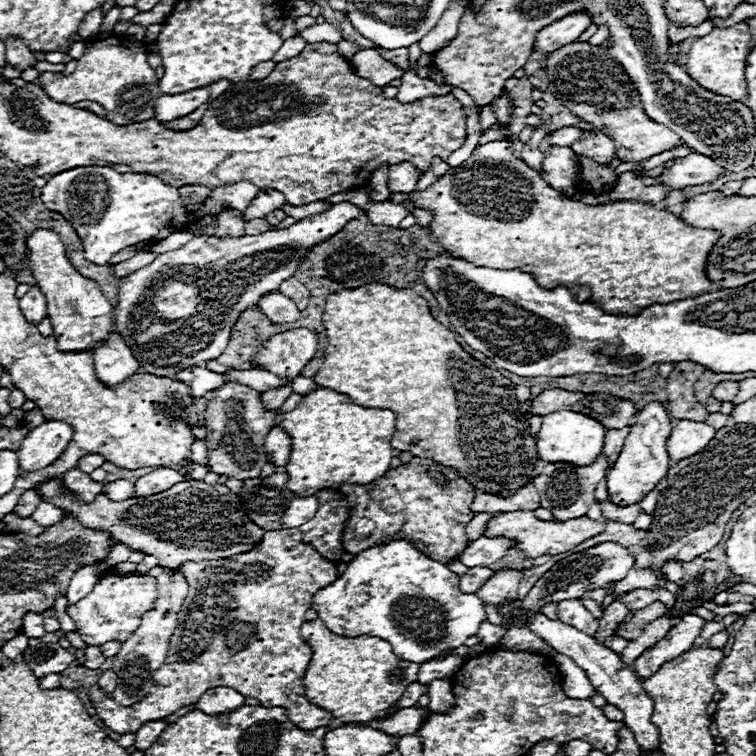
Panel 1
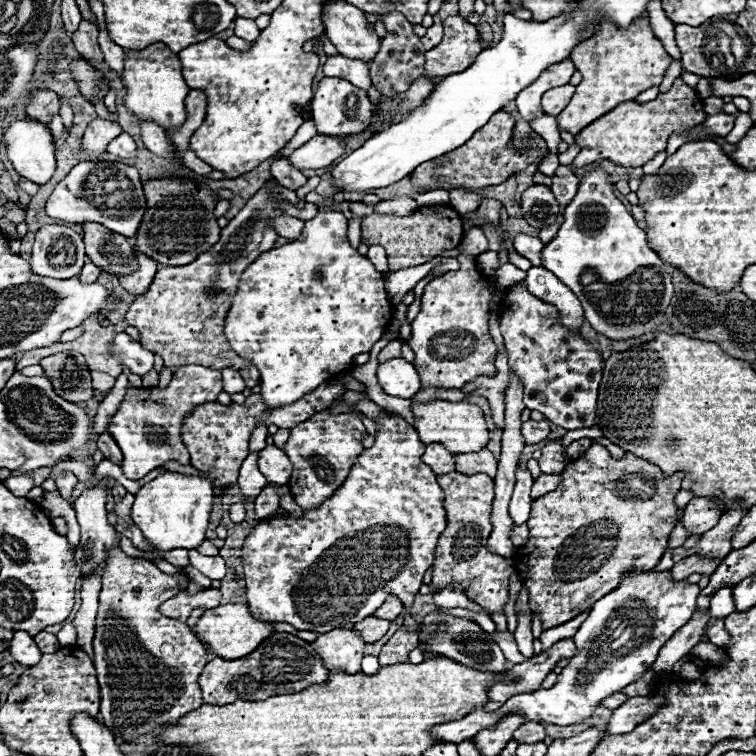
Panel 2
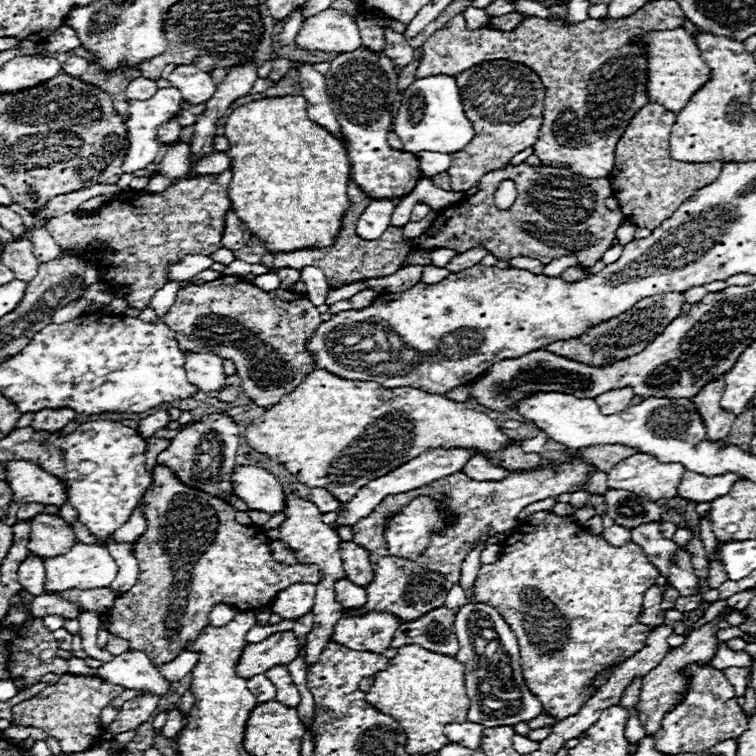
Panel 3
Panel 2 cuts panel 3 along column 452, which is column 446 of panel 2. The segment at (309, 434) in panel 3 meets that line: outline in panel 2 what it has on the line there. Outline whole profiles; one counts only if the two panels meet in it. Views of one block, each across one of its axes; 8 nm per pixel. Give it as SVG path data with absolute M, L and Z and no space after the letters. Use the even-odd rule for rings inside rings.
M434 400L430 404L412 404L414 412L414 428L418 430L424 444L444 444L452 454L460 452L480 452L490 440L488 426L484 420L484 414L478 406L468 402L446 402L446 400Z

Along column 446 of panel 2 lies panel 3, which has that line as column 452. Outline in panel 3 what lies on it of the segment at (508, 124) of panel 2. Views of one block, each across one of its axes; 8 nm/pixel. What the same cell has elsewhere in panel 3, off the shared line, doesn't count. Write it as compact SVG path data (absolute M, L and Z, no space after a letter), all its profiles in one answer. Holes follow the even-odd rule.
M488 60L460 72L456 78L462 92L466 116L476 132L474 140L462 152L454 152L452 164L448 168L452 190L462 192L478 186L480 178L486 172L502 168L506 162L510 162L514 154L522 152L528 146L534 146L542 126L546 88L542 86L540 76L532 68L510 60ZM464 92L470 92L474 98L464 98ZM522 120L526 120L526 124L520 124Z

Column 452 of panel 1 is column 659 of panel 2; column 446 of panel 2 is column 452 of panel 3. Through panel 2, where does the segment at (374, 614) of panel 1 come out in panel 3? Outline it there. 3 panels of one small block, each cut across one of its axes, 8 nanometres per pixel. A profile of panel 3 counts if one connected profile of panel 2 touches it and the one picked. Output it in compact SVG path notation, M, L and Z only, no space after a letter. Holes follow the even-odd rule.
M462 722L462 724L446 724L446 736L450 736L450 742L462 744L466 748L480 748L482 738L482 724L474 722Z

